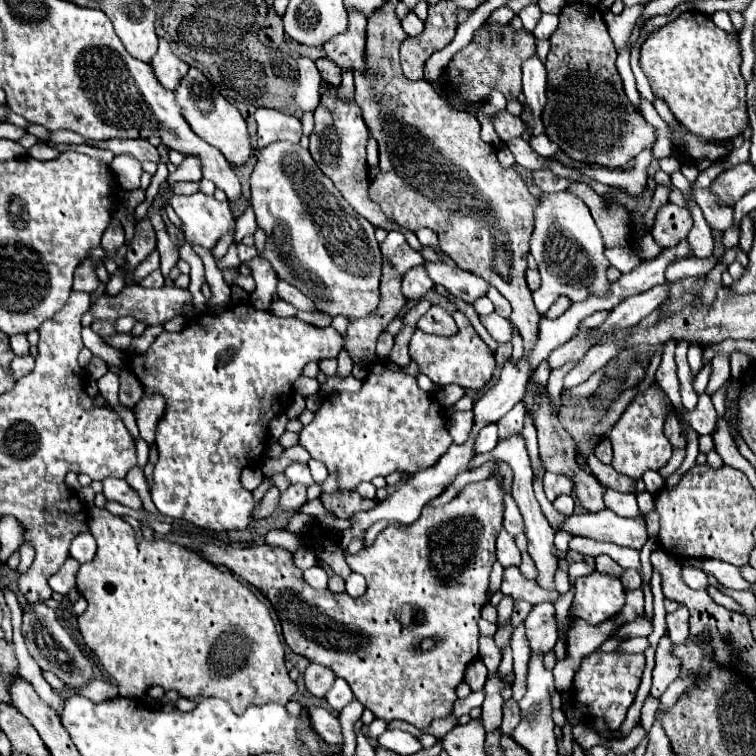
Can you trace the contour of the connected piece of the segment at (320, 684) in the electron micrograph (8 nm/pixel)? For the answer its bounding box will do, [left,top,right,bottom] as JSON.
[305,664,335,698]

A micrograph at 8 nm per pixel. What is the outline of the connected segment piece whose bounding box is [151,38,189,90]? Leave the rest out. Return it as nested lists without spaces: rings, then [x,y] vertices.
[[[159,38],[159,50],[157,54],[153,56],[151,60],[153,64],[153,70],[159,78],[159,82],[167,88],[167,90],[173,90],[177,86],[177,82],[187,74],[189,70],[189,64],[183,62],[179,56],[175,56],[171,52],[171,46],[165,38]]]

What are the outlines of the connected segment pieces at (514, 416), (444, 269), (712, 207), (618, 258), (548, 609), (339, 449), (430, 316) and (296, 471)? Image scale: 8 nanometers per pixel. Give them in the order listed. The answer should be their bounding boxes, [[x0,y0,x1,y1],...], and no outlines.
[[498,401,526,440],[423,260,489,304],[691,188,733,234],[604,246,639,274],[525,604,557,652],[299,368,453,492],[417,306,457,336],[285,464,315,486]]

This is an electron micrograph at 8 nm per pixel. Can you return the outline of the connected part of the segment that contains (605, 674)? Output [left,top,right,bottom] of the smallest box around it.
[573,654,645,730]

